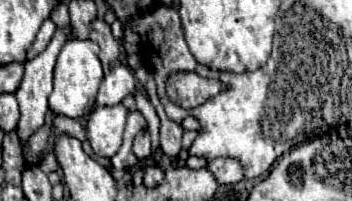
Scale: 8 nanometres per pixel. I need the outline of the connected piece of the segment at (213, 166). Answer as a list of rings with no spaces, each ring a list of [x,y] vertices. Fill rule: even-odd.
[[[214,159],[214,161],[210,161],[208,163],[208,167],[206,167],[212,175],[214,175],[214,179],[220,183],[220,185],[230,185],[230,183],[238,183],[244,175],[242,175],[242,167],[240,167],[240,163],[236,161],[236,159]]]

